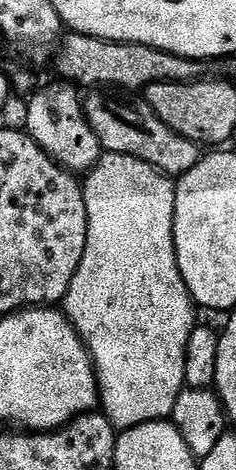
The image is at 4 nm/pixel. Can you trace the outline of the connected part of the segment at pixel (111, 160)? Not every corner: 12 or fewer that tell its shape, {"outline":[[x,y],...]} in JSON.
{"outline":[[103,154],[64,310],[119,432],[166,421],[196,304],[171,176]]}

